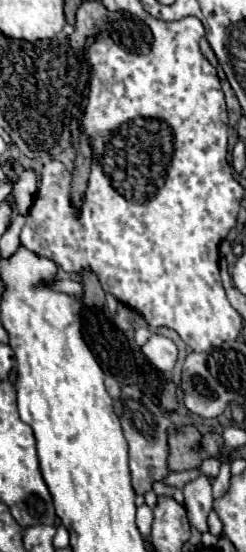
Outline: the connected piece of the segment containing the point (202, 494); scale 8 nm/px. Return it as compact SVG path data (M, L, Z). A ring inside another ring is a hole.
M201 474L193 482L185 484L183 496L185 496L185 508L187 508L187 514L189 514L191 526L197 528L201 534L209 532L207 516L213 510L213 496L211 496L209 478L205 474Z

